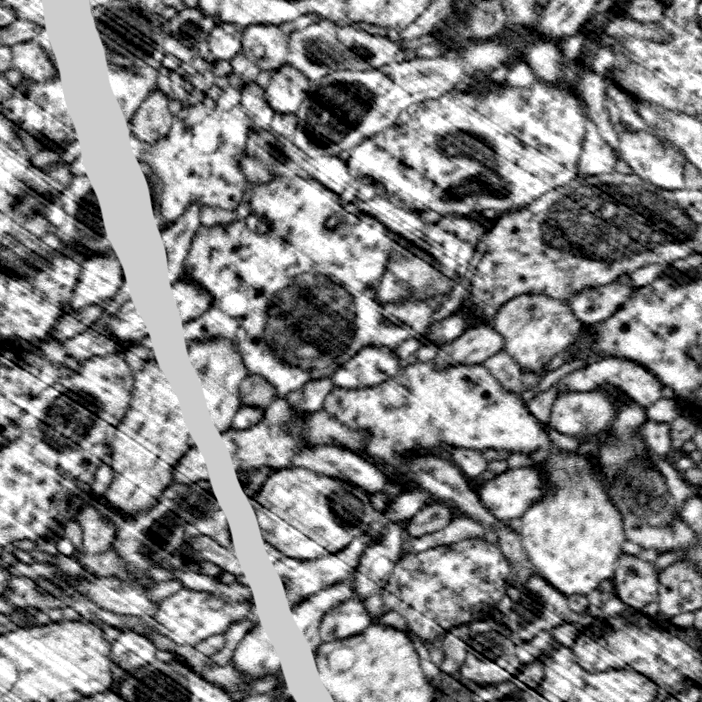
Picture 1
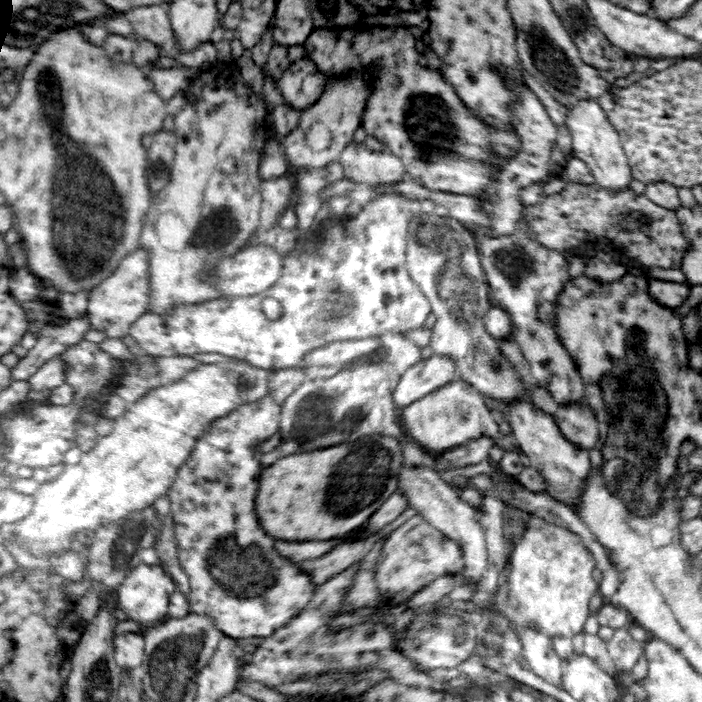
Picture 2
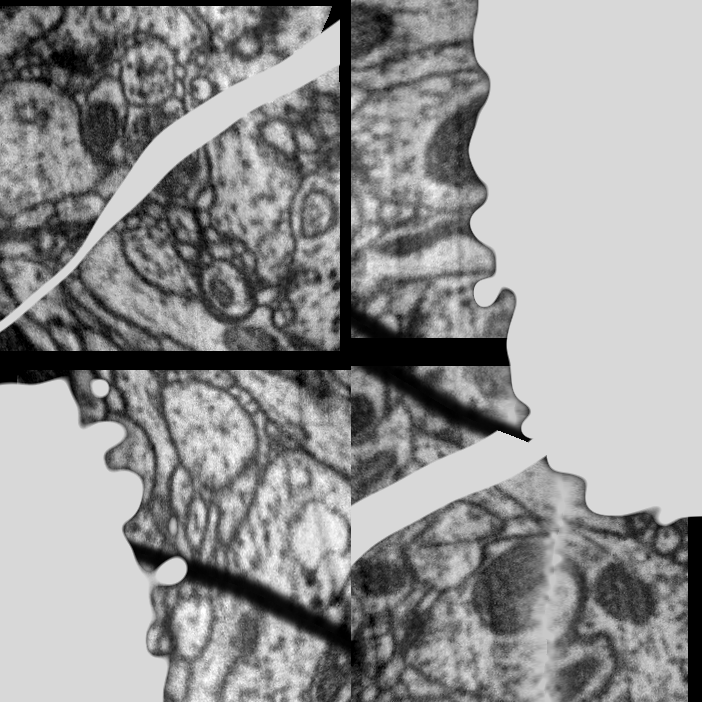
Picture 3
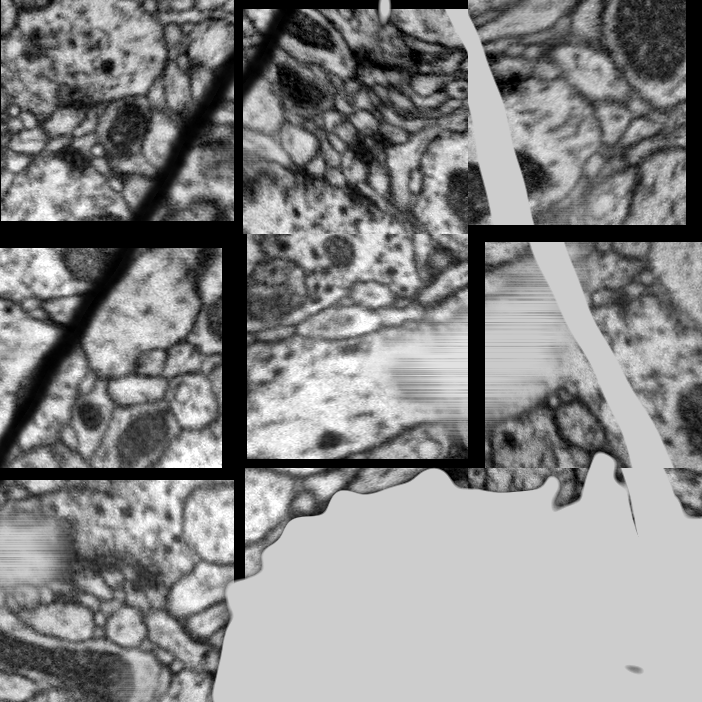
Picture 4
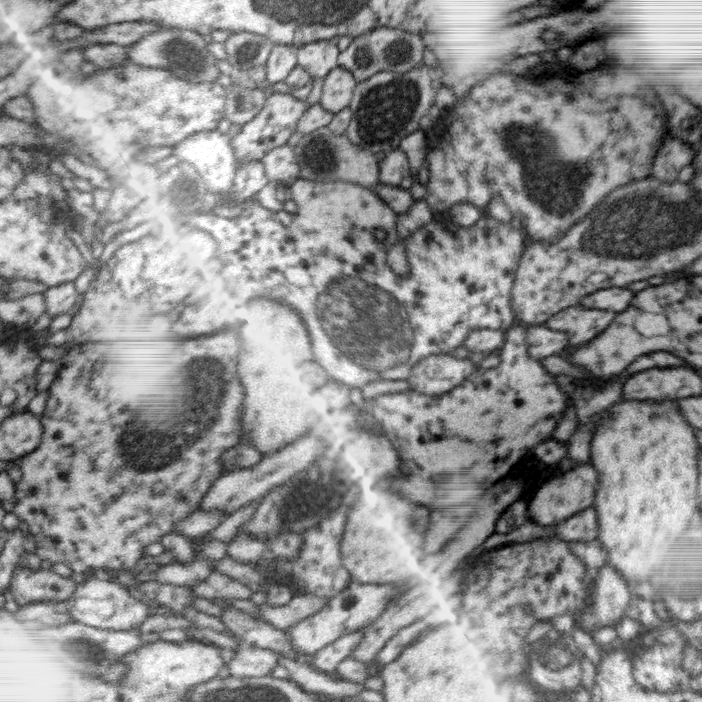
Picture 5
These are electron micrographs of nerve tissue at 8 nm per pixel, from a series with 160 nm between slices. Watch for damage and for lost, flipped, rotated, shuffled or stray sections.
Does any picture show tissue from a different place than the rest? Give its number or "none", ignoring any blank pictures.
none

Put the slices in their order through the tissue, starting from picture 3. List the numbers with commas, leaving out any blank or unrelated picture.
3, 4, 5, 1, 2

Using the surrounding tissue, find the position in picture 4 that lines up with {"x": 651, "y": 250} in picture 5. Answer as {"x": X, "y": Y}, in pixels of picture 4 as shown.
{"x": 594, "y": 265}

